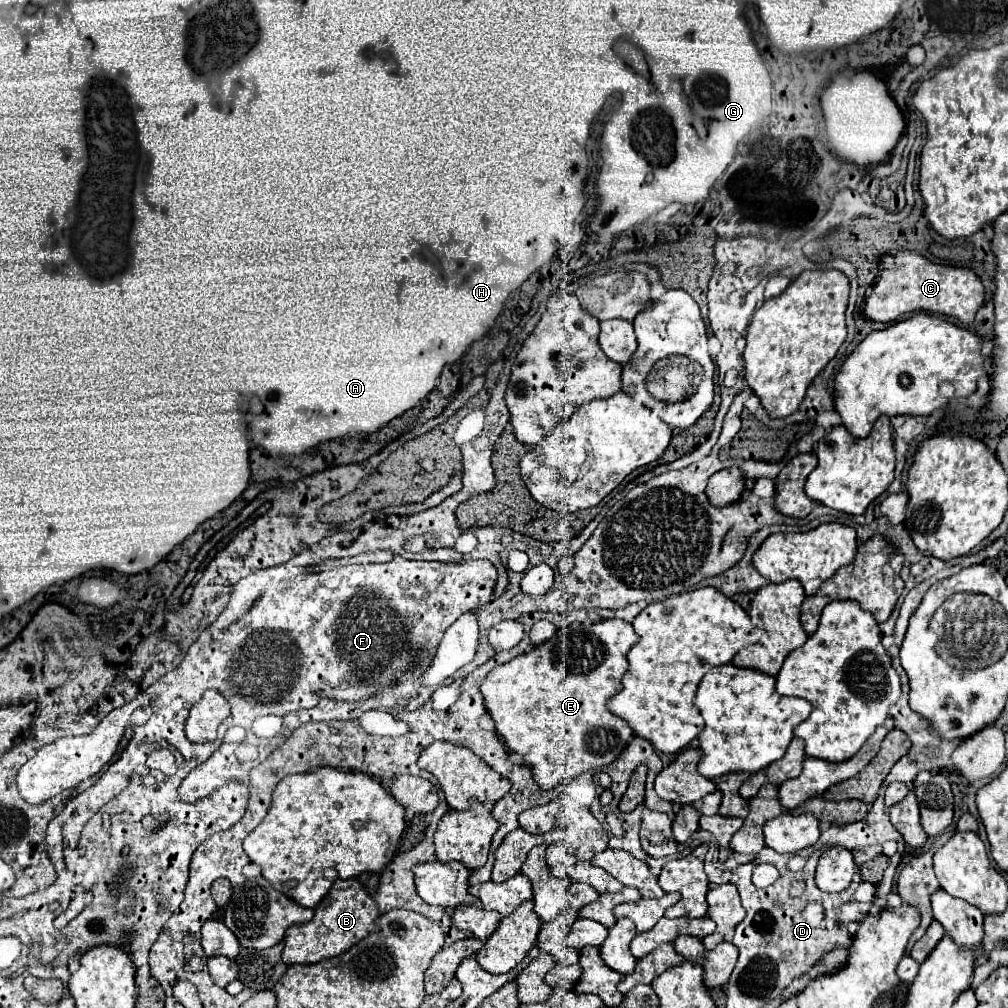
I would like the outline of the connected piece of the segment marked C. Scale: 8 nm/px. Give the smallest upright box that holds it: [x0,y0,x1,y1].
[866,250,984,324]

